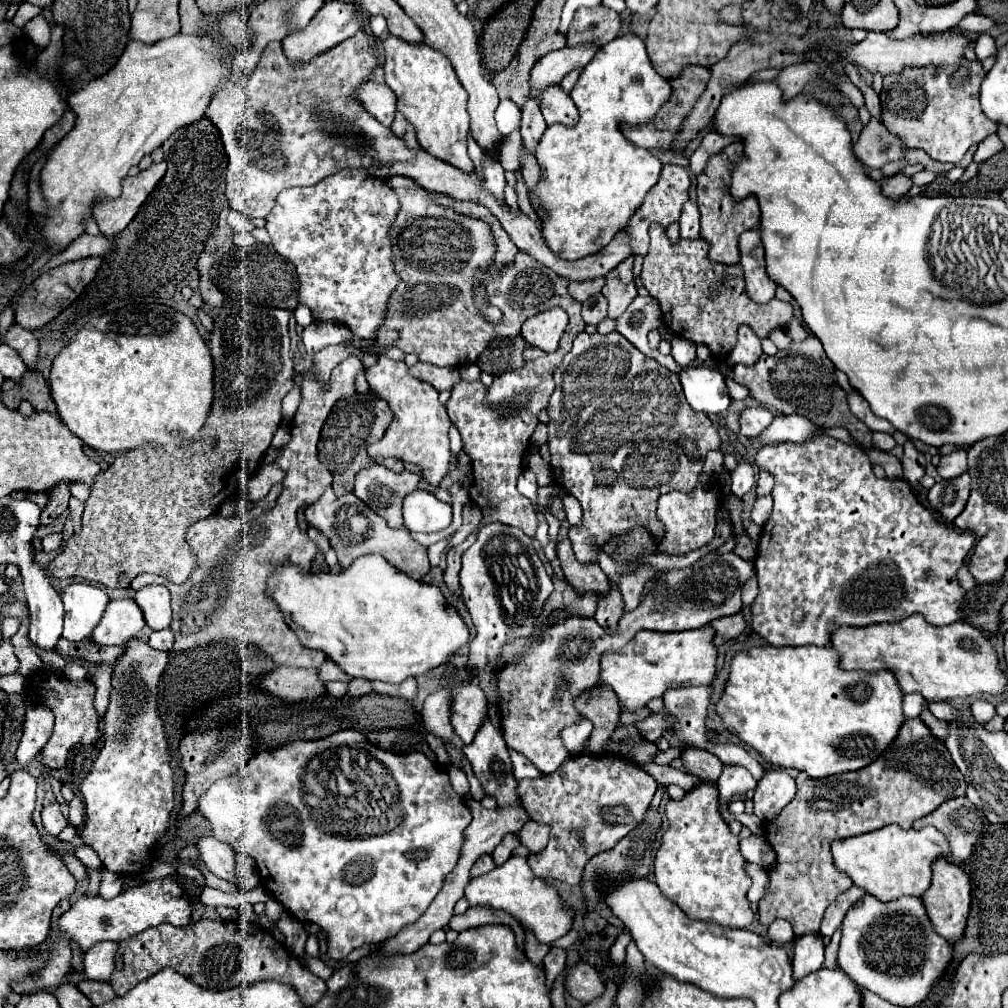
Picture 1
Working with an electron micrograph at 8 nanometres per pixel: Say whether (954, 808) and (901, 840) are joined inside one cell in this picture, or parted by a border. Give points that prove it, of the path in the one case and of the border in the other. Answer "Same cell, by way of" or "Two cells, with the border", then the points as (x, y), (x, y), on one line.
Two cells, with the border (912, 828), (921, 830), (923, 827), (933, 826), (941, 831), (949, 840), (954, 862)

